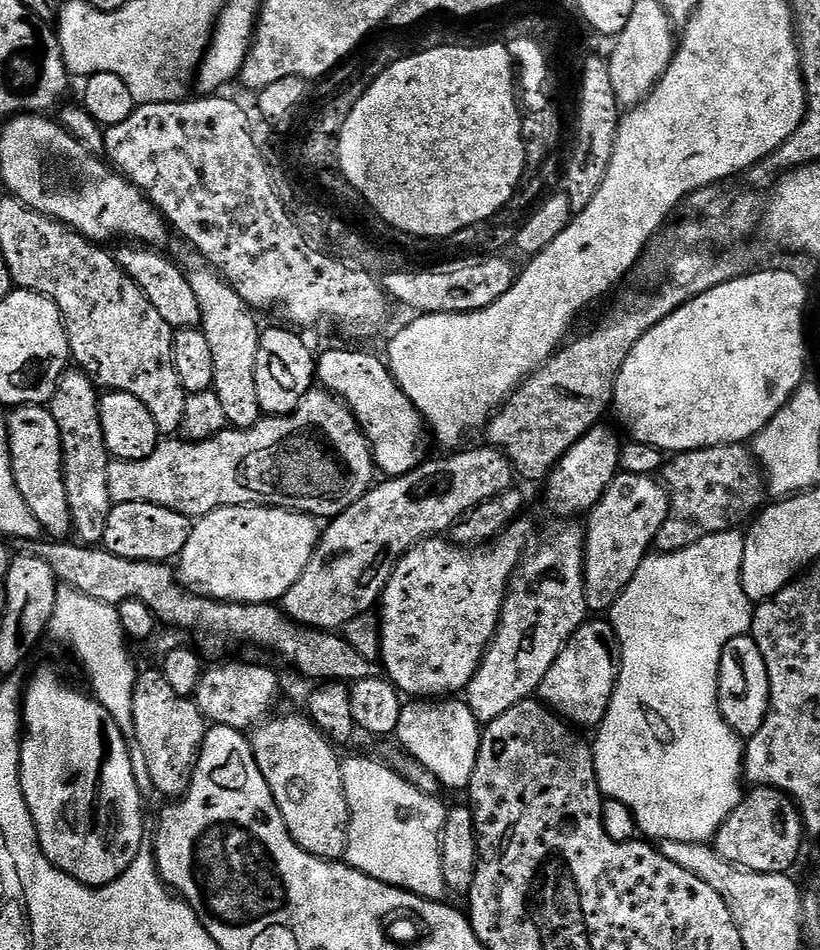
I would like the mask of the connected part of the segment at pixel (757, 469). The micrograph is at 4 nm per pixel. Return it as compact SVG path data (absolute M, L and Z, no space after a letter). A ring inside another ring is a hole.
M723 444L693 452L678 452L665 463L662 476L670 489L670 503L668 521L662 526L654 541L657 553L681 552L702 542L702 538L707 536L739 529L747 525L765 507L766 477L755 455L746 449L744 444Z

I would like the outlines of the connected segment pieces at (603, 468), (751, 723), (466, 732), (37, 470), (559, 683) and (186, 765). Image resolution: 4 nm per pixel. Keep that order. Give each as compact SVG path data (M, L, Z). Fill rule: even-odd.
M605 426L591 428L584 437L577 442L568 453L563 456L552 473L548 475L546 487L548 487L548 504L560 516L564 518L580 518L591 513L606 494L610 482L620 472L620 449L622 440L619 440L610 429Z
M748 634L730 638L722 650L718 674L718 706L730 730L742 738L758 734L758 730L762 730L762 722L766 722L769 698L770 678L766 674L762 650L758 650L758 642L754 642Z
M460 698L449 700L412 700L404 704L399 715L395 737L409 757L428 768L441 787L465 791L473 776L477 762L482 726L467 701Z
M38 404L13 407L7 413L7 420L9 448L12 451L13 474L17 480L18 490L21 491L22 498L26 500L26 505L29 506L30 513L41 523L43 531L53 541L63 541L67 537L64 535L67 532L69 535L73 531L73 527L70 502L68 501L66 482L64 481L64 451L62 450L62 442L60 441L58 422L54 422L51 411L47 407Z
M589 618L566 642L554 666L542 678L538 696L567 723L596 730L606 718L619 677L620 643L616 631L607 619Z
M141 671L134 686L134 741L144 755L144 768L152 784L168 798L187 796L210 724L195 699L177 694L166 682L163 671Z

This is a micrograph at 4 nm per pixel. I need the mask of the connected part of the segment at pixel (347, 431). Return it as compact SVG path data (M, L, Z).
M313 390L304 395L304 400L299 406L289 414L289 416L268 416L254 425L253 428L229 427L218 436L212 436L208 440L190 441L183 438L168 438L157 443L154 454L150 454L141 460L118 460L113 459L108 466L110 474L110 498L113 504L125 504L126 502L150 502L163 508L174 510L178 514L189 518L199 518L210 514L219 508L229 508L239 504L251 504L253 506L263 506L265 508L289 508L291 512L304 512L313 518L335 518L342 515L358 498L362 498L373 487L378 476L376 461L372 458L372 447L368 445L368 439L364 437L360 423L356 421L356 416L348 405L339 396L333 396L327 390Z

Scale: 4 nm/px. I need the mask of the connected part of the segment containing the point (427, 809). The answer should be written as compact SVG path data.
M356 756L343 761L344 770L344 793L348 799L348 809L352 817L348 823L348 851L346 853L346 863L349 868L357 868L359 872L365 872L370 878L381 880L383 884L389 884L395 888L405 888L415 896L421 896L423 900L443 901L449 895L446 882L442 878L442 854L440 853L440 834L444 830L445 818L447 816L447 805L440 800L441 797L432 794L426 794L420 789L414 787L408 780L400 775L395 767L388 767L372 758Z

